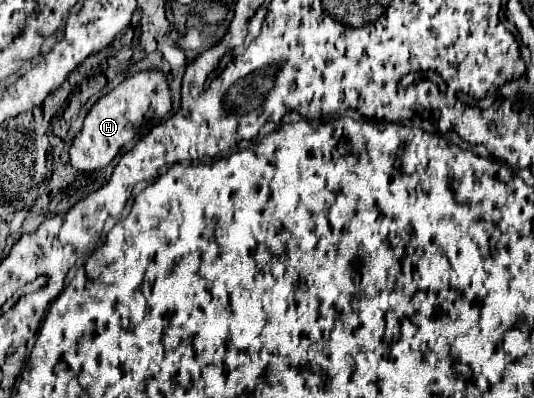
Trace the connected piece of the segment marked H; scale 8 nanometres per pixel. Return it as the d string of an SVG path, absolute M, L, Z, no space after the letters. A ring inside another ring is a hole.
M141 71L125 79L111 93L101 97L93 109L87 113L79 135L73 139L69 149L71 167L79 173L91 173L105 169L119 149L131 141L137 133L137 127L143 127L153 117L161 119L171 109L171 95L165 83L163 73L159 71Z

